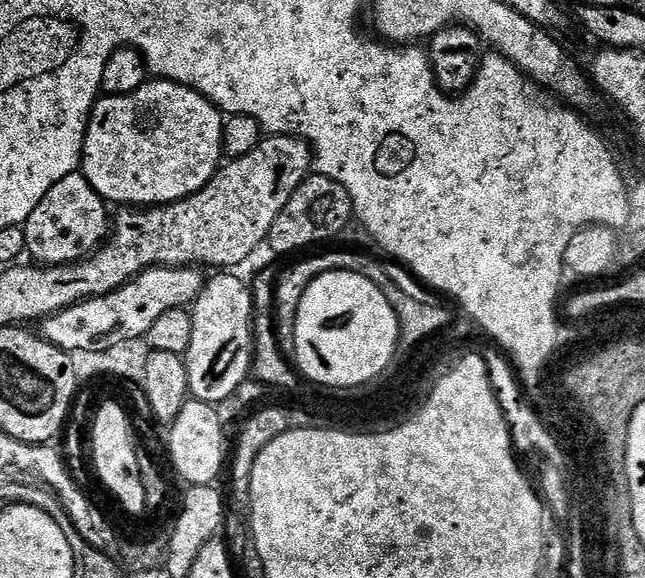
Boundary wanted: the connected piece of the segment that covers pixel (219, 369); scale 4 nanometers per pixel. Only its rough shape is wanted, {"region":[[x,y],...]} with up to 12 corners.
{"region":[[216,274],[191,305],[188,391],[220,406],[253,371],[253,295]]}

